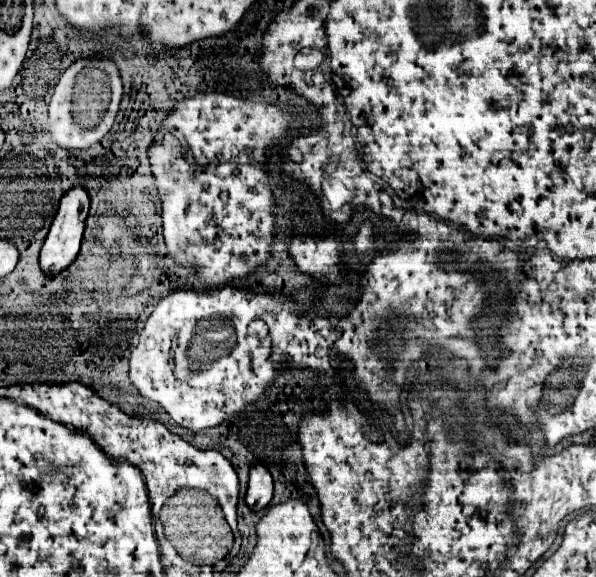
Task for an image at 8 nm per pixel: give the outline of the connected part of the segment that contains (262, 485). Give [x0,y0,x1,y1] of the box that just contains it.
[246,461,272,511]

